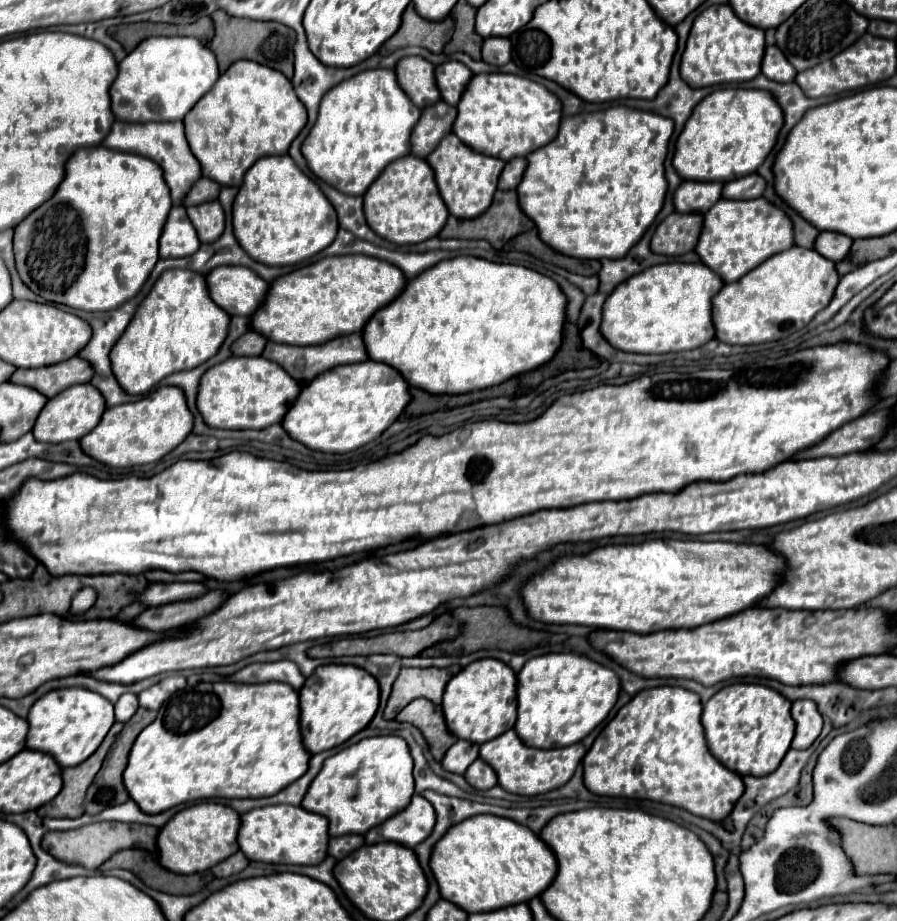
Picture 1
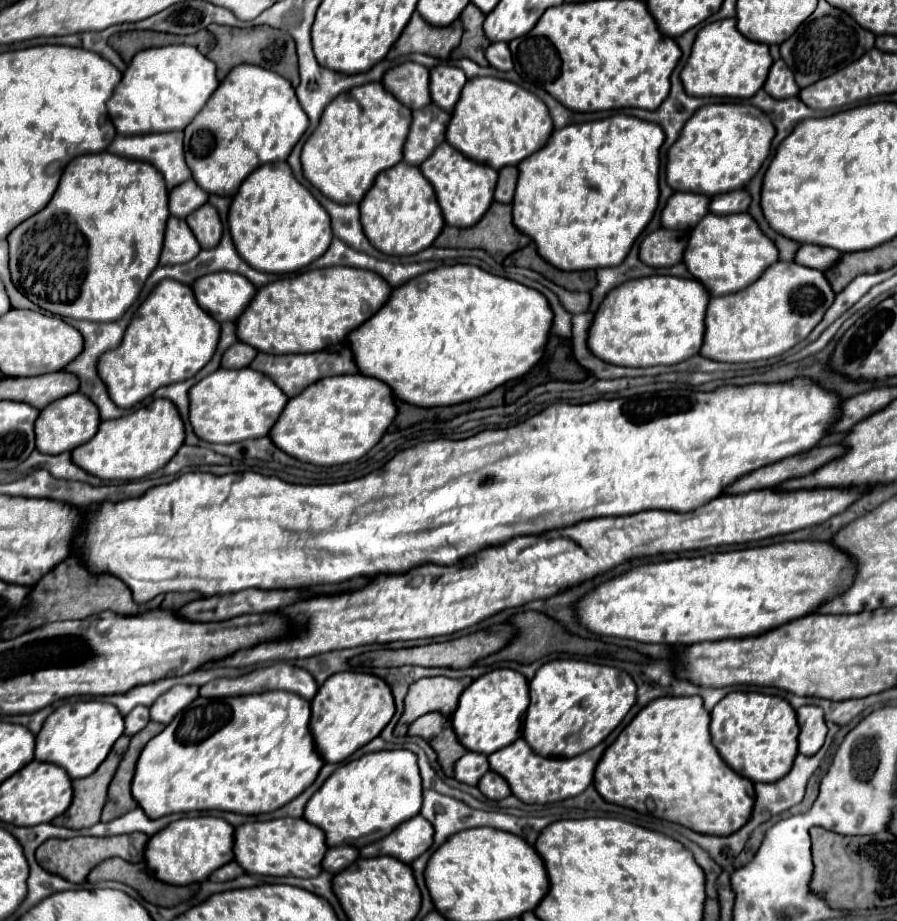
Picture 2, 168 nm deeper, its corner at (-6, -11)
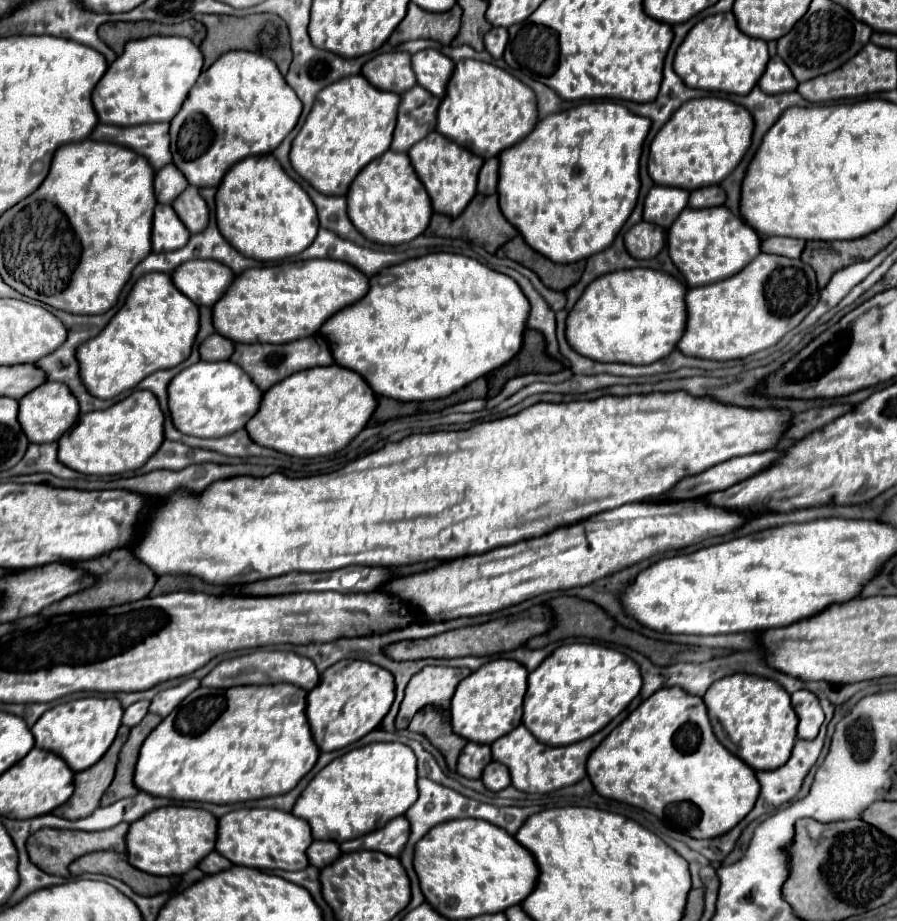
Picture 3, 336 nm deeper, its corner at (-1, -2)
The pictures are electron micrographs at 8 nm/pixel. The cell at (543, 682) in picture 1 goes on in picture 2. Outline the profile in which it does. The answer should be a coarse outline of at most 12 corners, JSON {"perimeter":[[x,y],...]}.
{"perimeter":[[552,660],[522,736],[540,756],[598,746],[634,702],[624,670]]}

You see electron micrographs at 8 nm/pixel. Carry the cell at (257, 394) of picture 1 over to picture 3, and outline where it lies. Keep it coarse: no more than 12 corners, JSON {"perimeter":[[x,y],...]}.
{"perimeter":[[231,361],[177,373],[177,431],[223,437],[257,413],[263,391]]}

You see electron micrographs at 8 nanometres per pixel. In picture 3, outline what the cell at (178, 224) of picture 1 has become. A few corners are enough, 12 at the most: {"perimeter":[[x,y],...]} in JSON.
{"perimeter":[[171,205],[153,213],[153,251],[183,247],[191,233]]}

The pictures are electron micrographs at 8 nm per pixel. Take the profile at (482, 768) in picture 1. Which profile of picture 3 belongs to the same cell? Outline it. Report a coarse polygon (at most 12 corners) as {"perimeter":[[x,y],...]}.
{"perimeter":[[491,761],[483,771],[489,791],[501,791],[511,785],[509,769]]}

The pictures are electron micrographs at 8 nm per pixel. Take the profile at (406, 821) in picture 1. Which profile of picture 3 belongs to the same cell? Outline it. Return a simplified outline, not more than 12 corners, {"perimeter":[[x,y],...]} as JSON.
{"perimeter":[[401,815],[383,829],[341,843],[341,851],[383,851],[397,857],[409,839]]}

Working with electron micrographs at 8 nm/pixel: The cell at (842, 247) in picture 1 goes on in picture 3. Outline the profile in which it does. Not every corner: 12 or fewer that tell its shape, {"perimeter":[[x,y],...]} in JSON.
{"perimeter":[[767,237],[761,253],[789,259],[801,257],[805,241]]}

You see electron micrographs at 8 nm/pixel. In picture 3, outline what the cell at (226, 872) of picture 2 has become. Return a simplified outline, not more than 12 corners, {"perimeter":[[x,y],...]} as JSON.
{"perimeter":[[211,851],[201,863],[203,873],[219,873],[231,867],[217,851]]}

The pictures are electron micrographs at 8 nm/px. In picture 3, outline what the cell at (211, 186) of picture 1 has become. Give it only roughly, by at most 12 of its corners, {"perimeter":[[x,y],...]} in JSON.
{"perimeter":[[173,163],[155,171],[159,203],[171,203],[187,187]]}

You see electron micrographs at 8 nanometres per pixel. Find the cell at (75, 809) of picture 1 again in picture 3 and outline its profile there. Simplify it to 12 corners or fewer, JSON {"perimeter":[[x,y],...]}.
{"perimeter":[[131,729],[89,771],[75,773],[75,793],[53,811],[81,819],[99,807],[113,781],[117,757]]}

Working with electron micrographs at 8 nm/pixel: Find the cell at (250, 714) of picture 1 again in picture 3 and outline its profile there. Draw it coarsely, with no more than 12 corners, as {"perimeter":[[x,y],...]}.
{"perimeter":[[195,689],[143,743],[135,785],[237,803],[319,759],[307,693]]}

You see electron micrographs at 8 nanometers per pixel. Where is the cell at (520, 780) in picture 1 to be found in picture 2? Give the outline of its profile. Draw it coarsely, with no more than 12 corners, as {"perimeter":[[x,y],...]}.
{"perimeter":[[524,738],[490,754],[512,794],[550,804],[590,786],[604,748],[534,754]]}

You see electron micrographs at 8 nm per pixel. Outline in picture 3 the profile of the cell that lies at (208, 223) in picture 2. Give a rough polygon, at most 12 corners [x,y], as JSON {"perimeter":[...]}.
{"perimeter":[[187,187],[173,203],[189,233],[203,231],[209,209],[197,187]]}

